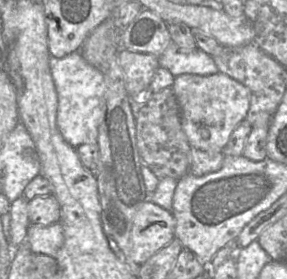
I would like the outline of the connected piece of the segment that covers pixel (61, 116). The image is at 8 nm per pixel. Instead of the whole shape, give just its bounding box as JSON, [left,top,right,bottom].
[49,52,106,148]

